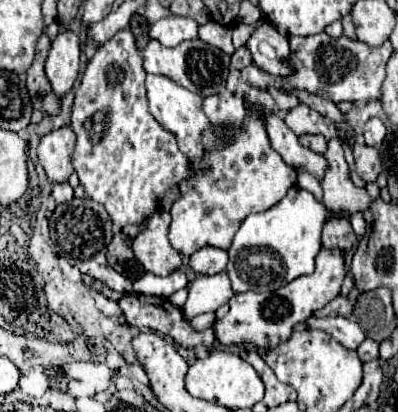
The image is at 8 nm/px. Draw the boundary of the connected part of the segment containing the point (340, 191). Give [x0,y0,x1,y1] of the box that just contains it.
[322,138,372,214]

